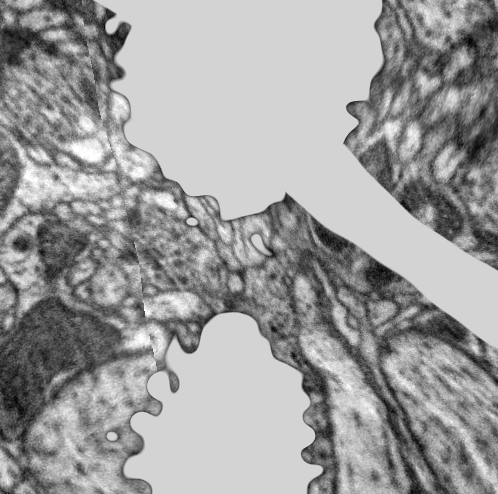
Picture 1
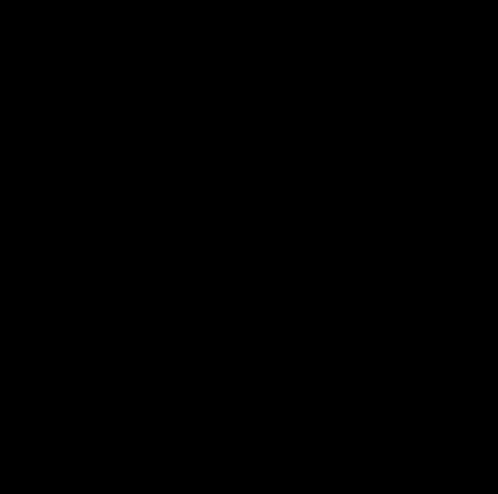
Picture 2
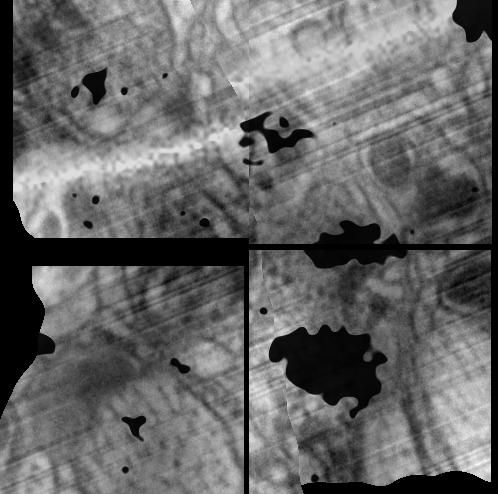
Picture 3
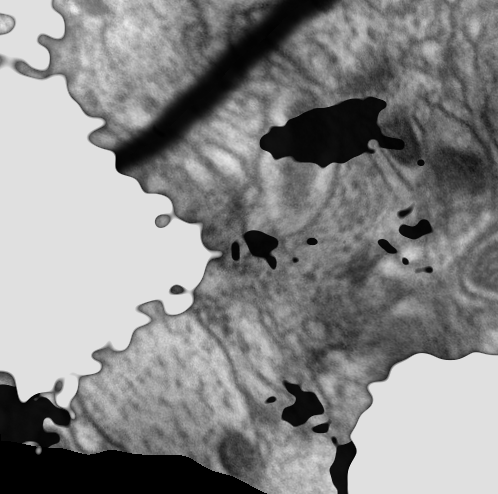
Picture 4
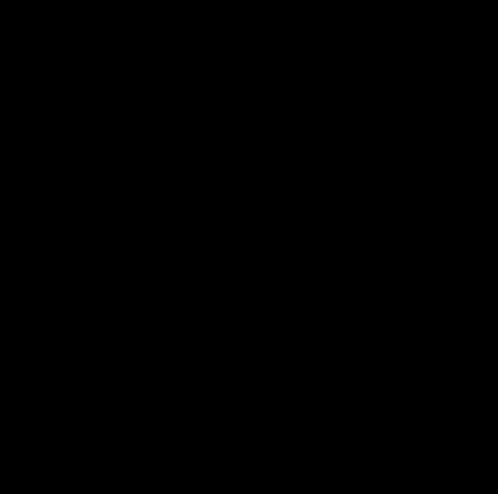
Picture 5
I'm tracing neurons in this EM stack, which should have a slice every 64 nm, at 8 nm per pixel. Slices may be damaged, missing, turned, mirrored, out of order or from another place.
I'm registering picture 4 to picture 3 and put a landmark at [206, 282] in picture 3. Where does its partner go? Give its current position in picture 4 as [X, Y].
[200, 196]

